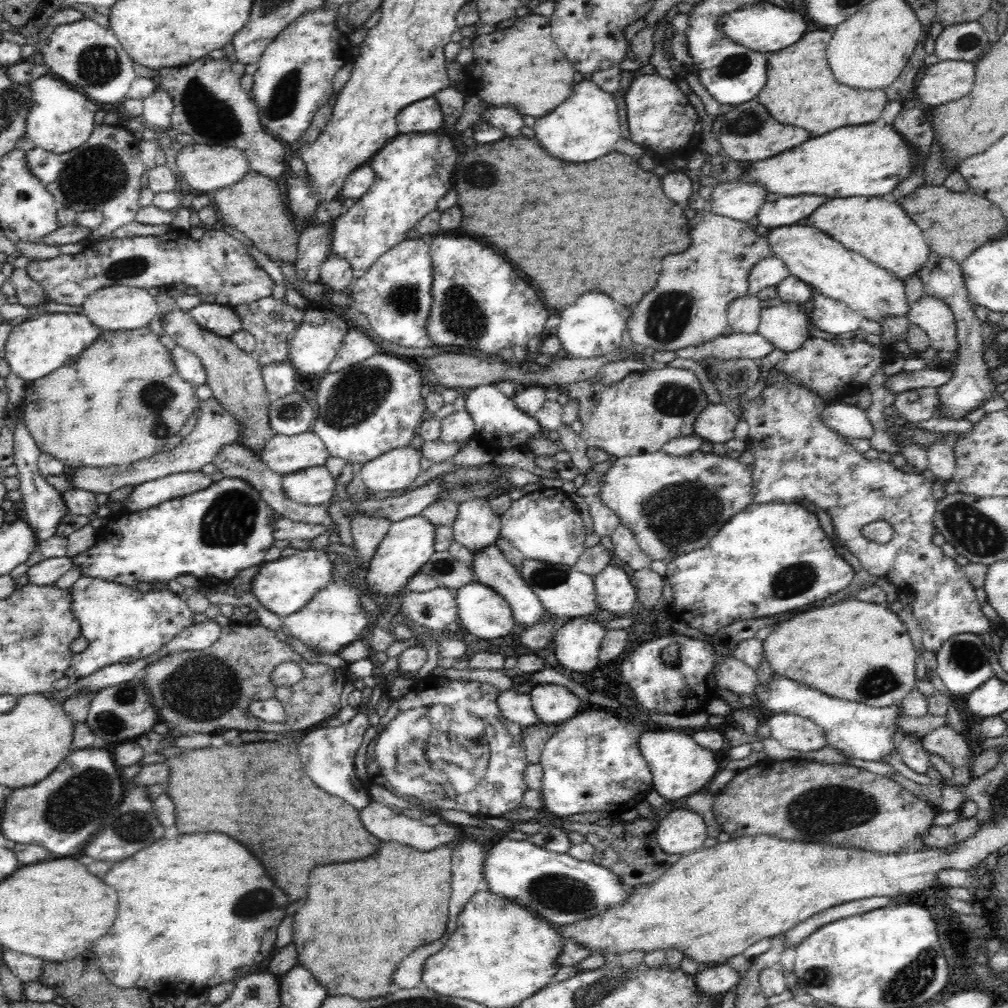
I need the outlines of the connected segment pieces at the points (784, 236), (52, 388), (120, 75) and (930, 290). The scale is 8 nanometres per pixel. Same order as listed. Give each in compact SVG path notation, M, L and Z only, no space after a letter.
M810 225L779 226L769 229L765 236L770 243L773 254L790 269L792 275L806 282L815 291L833 298L841 304L852 308L862 318L880 322L882 318L904 316L908 319L910 307L904 292L904 280L891 275L885 268L870 262L861 254L848 250L822 232Z
M148 327L102 331L88 348L48 376L26 383L24 425L40 452L60 459L65 466L103 467L127 465L150 458L183 428L192 411L200 407L195 386L176 372L171 350Z
M84 18L74 24L54 25L47 43L42 56L45 65L50 68L49 73L88 99L98 104L108 104L108 108L114 107L128 95L132 82L137 78L133 61L116 35L94 20Z
M930 253L924 266L917 272L918 278L923 282L923 294L948 303L955 315L956 335L958 335L958 358L953 365L952 378L942 386L939 386L937 397L939 400L939 412L937 418L948 420L964 420L964 416L972 410L982 408L988 400L994 398L996 382L988 373L988 366L984 363L984 334L981 321L977 318L974 303L971 302L968 289L964 284L961 265L948 257L942 257L939 253Z

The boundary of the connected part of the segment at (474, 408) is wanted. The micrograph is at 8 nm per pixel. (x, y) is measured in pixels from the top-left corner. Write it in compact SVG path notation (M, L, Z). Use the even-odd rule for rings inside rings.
M496 385L476 386L464 390L466 411L472 415L476 436L493 452L507 448L523 448L534 436L547 436L534 416L528 416L516 407L513 396L506 396Z

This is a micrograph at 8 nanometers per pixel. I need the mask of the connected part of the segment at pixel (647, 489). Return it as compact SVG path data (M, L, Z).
M657 450L652 454L626 456L612 462L600 482L601 489L597 496L602 499L602 505L606 505L619 517L620 524L629 527L640 549L652 561L668 561L678 558L680 554L704 548L726 522L745 510L752 502L753 482L751 471L740 459L732 460L727 456L702 453L700 450L694 450L688 456L670 456Z

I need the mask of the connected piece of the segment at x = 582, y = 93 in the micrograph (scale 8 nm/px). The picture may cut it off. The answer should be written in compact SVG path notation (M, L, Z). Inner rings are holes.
M582 81L573 86L570 97L552 110L550 114L536 118L534 132L540 146L552 154L554 158L566 162L588 162L604 156L612 150L614 142L620 136L618 128L618 112L616 112L615 98L604 92L592 81Z

